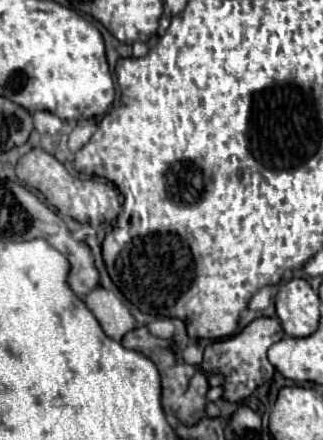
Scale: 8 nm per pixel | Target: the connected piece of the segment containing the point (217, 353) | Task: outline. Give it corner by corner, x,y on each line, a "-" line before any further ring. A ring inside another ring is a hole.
274,317
254,319
238,335
218,339
218,341
210,343
206,347
206,351
204,351
204,361
202,361
200,367
206,373
222,373
224,379
226,379
226,383
224,383
224,399
240,401
240,399
248,397
250,393
254,393
260,385
264,385
264,383
268,383
272,379
274,367
270,365
270,361
266,357
266,351
268,351
270,345
274,345
282,337
284,337
284,329
282,329
278,319
274,319

